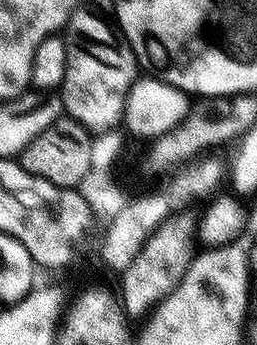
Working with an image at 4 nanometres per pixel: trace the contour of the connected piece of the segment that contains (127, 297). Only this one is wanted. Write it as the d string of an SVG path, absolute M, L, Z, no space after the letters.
M191 212L170 213L148 236L147 242L137 252L127 270L122 271L121 301L124 311L132 319L142 319L148 311L162 302L191 266L192 257L197 250L197 218L189 213Z

